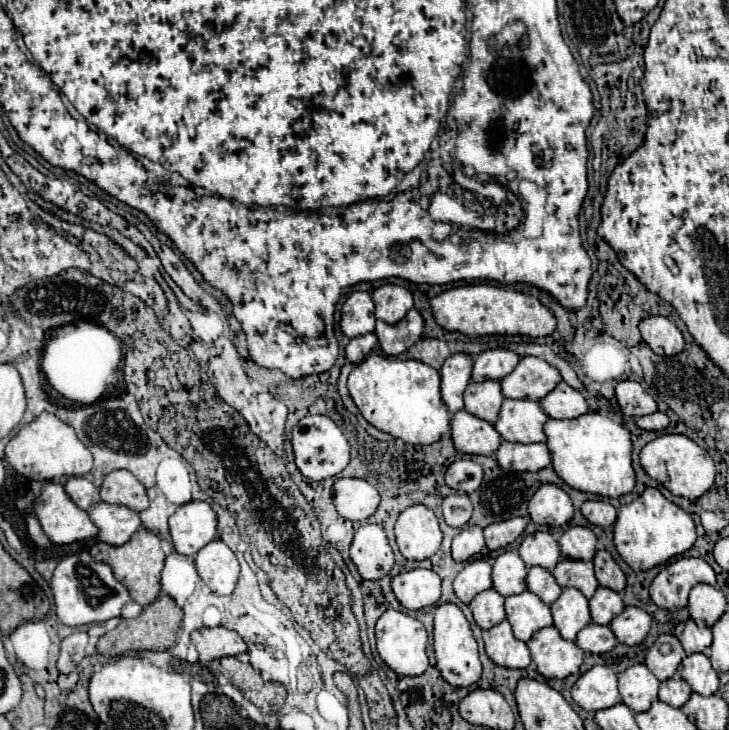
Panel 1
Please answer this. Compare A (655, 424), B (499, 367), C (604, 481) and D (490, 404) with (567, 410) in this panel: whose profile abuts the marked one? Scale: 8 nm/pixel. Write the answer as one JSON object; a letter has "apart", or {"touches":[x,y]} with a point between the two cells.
{"A":"apart","B":"apart","C":{"touches":[570,418]},"D":"apart"}

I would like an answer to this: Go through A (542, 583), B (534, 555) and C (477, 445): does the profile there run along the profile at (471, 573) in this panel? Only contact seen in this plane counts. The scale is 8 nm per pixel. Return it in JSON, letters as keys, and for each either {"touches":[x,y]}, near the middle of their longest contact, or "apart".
{"A":"apart","B":"apart","C":"apart"}

